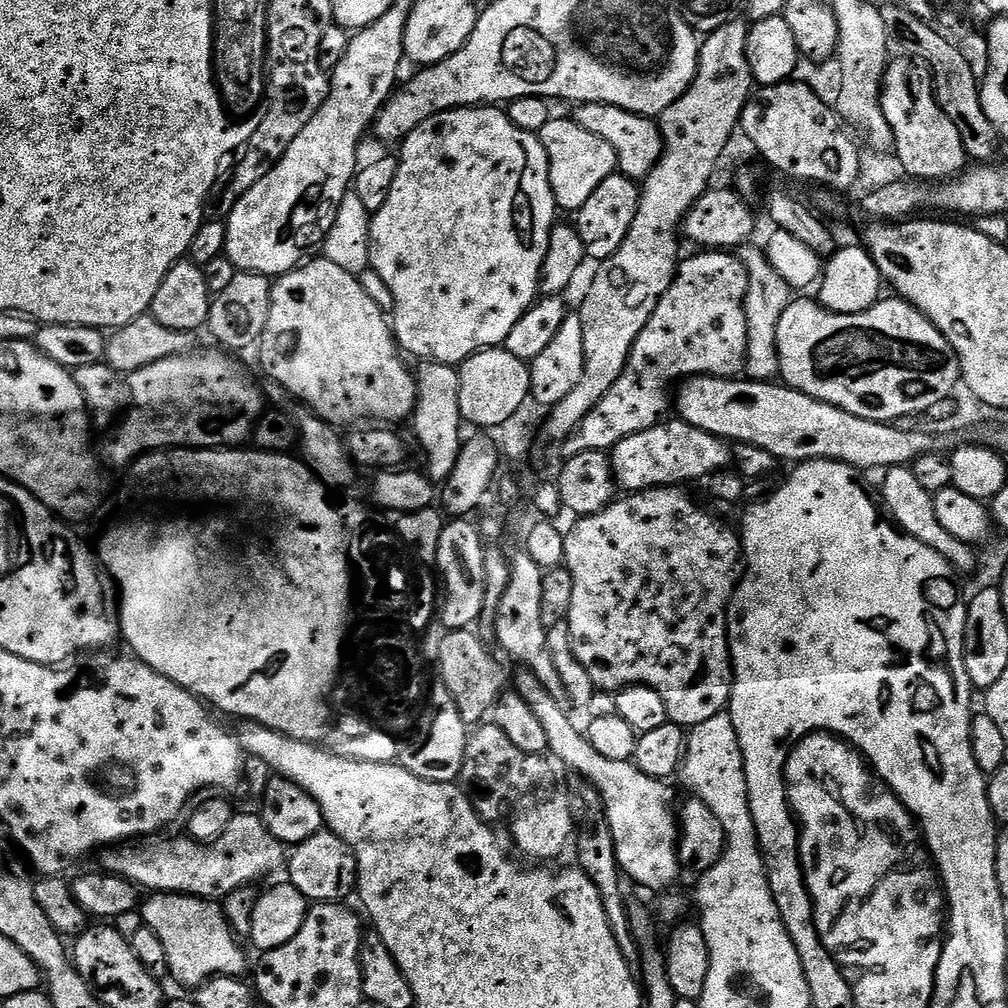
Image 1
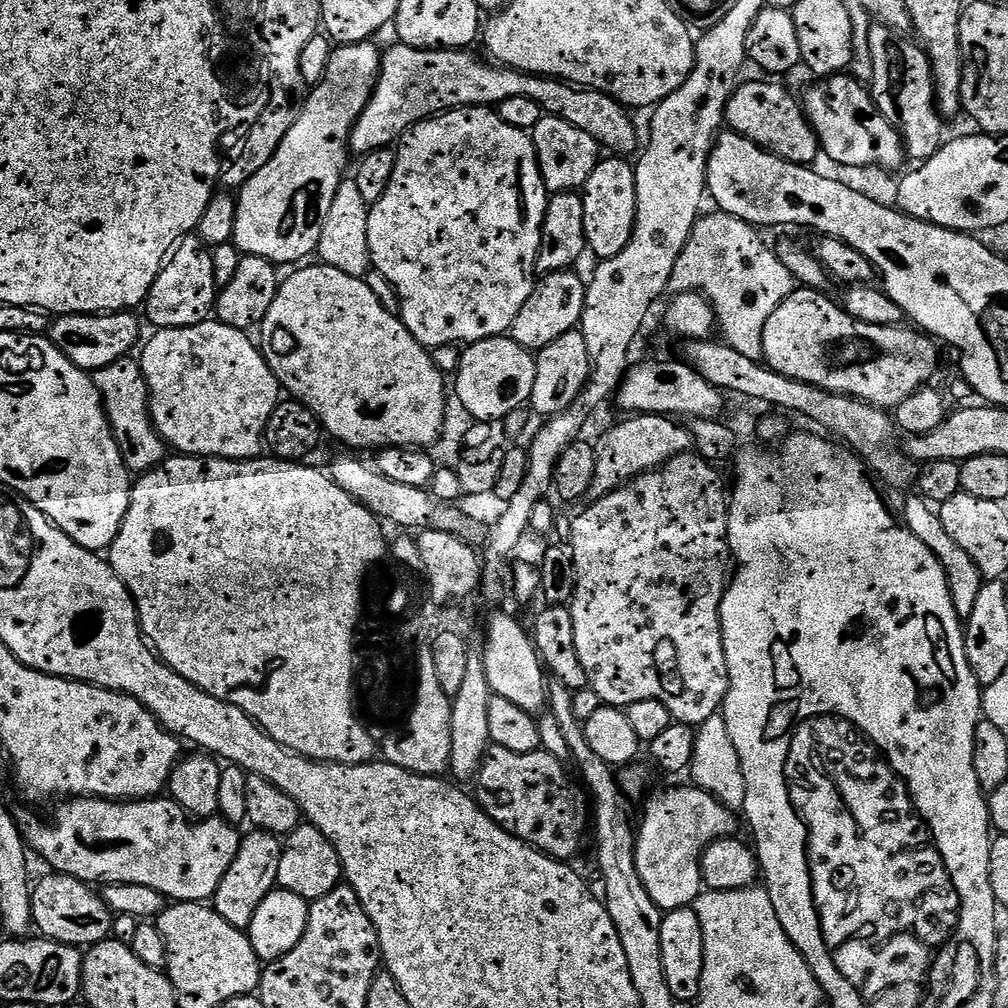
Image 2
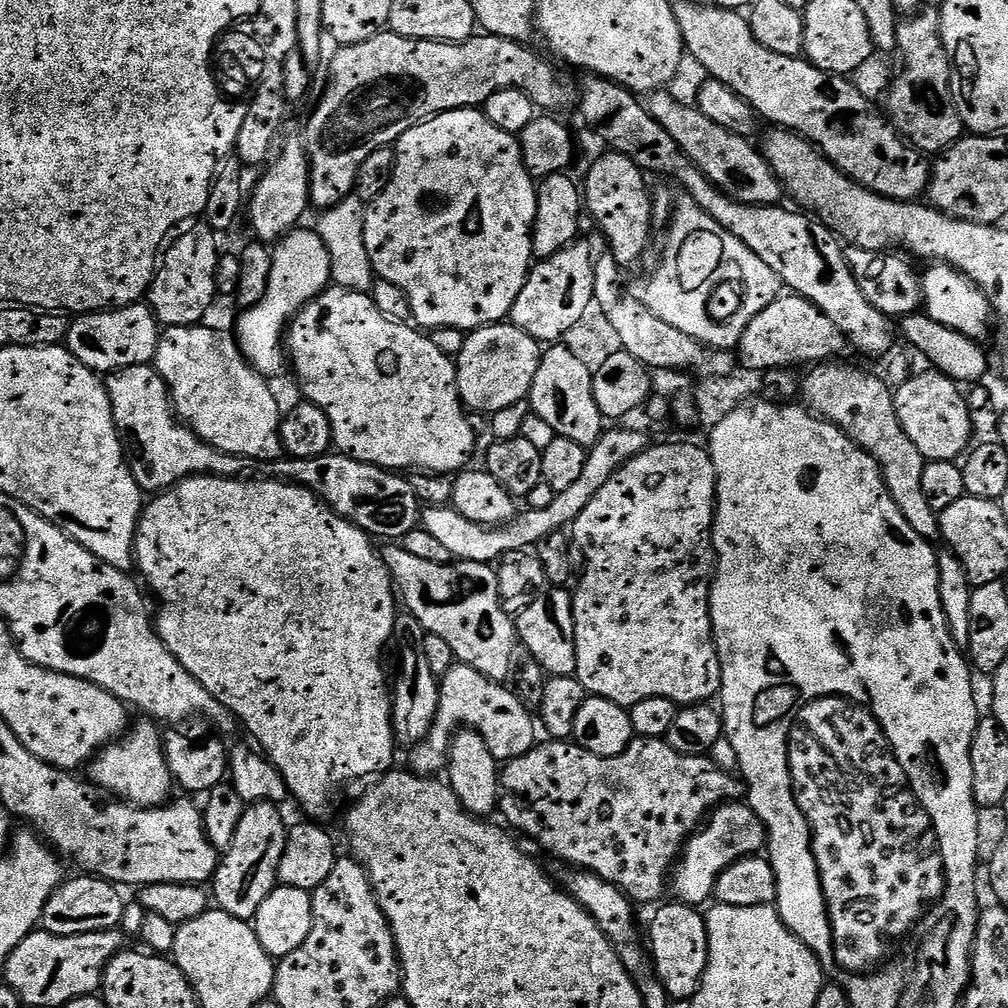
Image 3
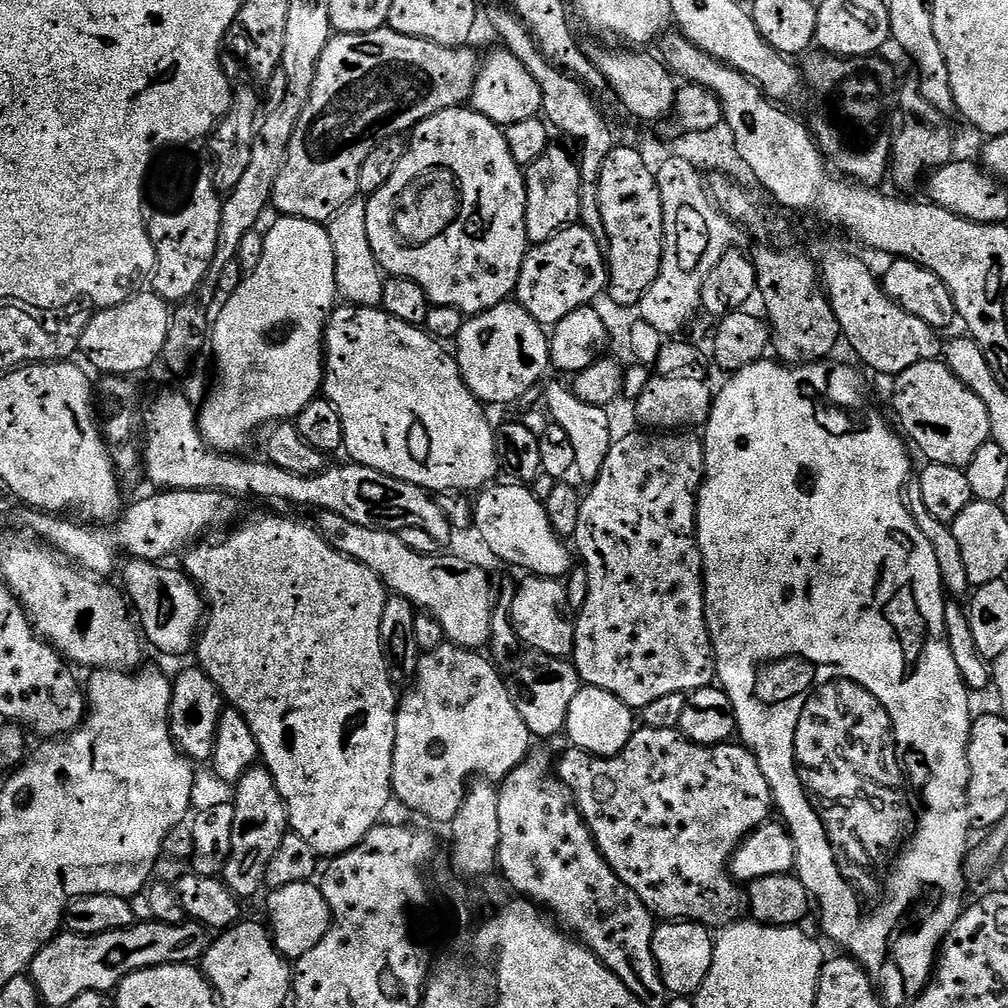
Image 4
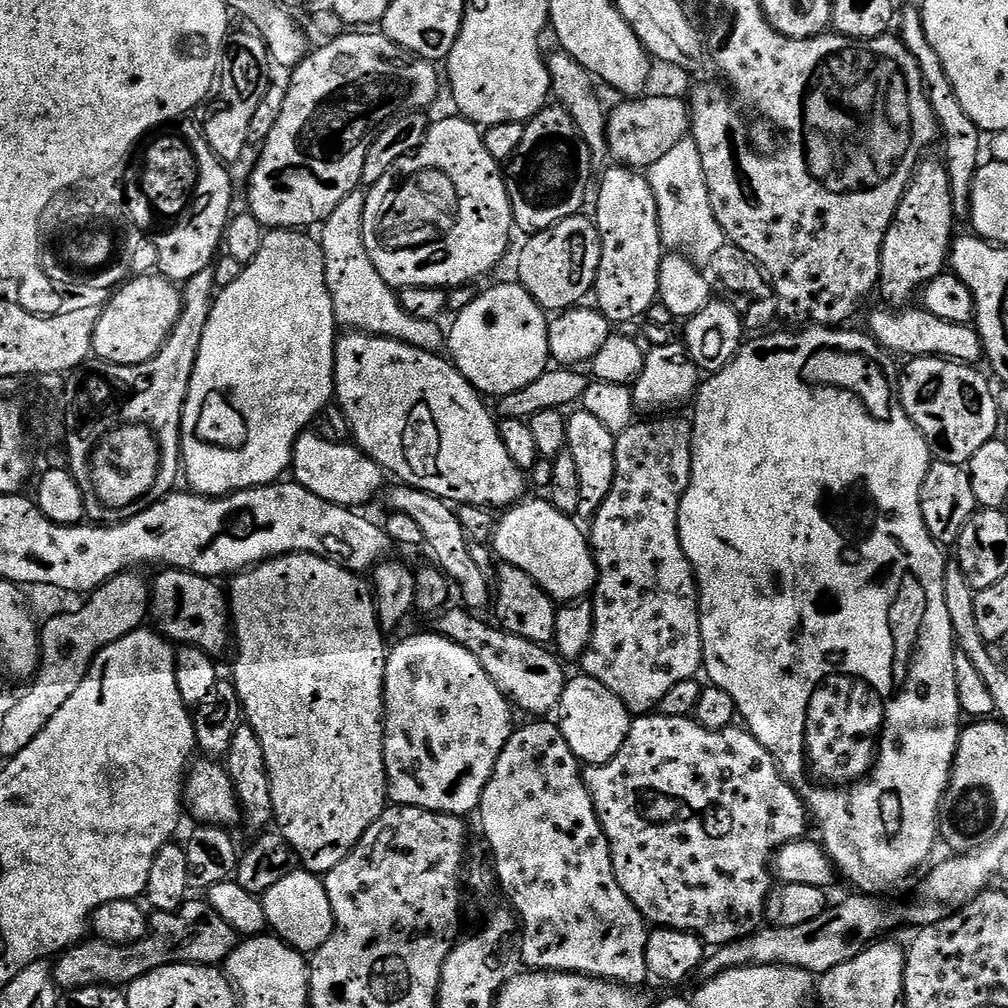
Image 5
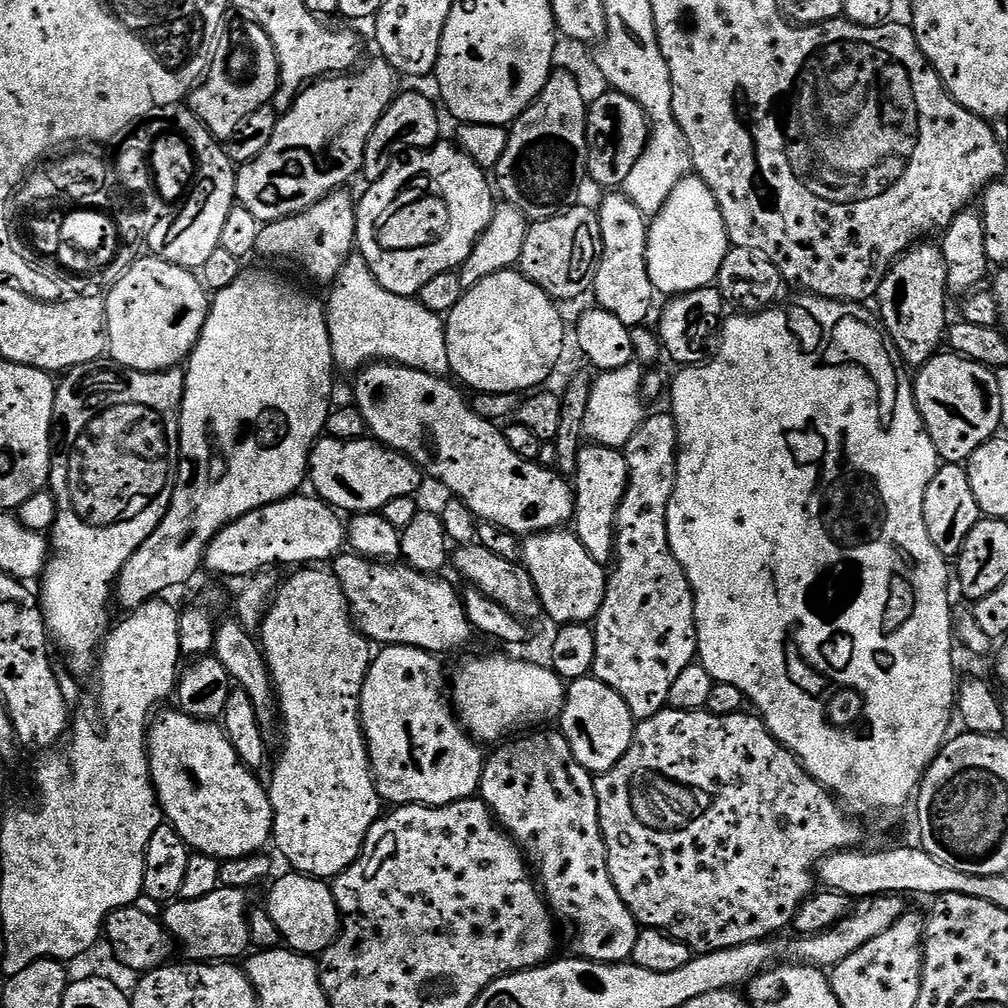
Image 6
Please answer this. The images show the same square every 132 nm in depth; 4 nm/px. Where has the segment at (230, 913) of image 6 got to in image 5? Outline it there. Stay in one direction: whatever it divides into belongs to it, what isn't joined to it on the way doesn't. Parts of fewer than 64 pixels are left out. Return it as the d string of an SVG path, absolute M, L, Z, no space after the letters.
M189 899L177 912L153 911L150 927L136 944L107 944L104 940L85 939L61 952L54 964L54 975L61 989L85 988L91 984L127 986L142 974L164 964L206 964L220 966L238 943L238 933L223 921L203 899Z

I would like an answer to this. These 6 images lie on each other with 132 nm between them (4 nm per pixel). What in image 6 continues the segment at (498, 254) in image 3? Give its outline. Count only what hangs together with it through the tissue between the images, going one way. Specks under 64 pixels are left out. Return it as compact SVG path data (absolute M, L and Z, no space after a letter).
M441 142L435 144L433 148L422 148L418 152L404 152L401 156L397 156L392 161L392 165L386 170L386 174L382 174L382 178L371 181L367 185L368 193L362 198L359 197L356 205L356 248L359 255L363 256L364 261L370 266L374 278L378 278L378 282L382 286L386 286L386 290L390 290L394 294L415 297L422 290L422 286L426 286L426 282L430 282L430 278L435 278L437 274L443 272L459 269L460 265L466 262L466 258L470 258L470 250L474 250L478 238L491 224L494 209L494 201L492 202L494 188L490 183L490 176L489 180L488 176L489 173L485 169L478 167L474 162L474 158L470 158L452 142L449 142L449 144Z

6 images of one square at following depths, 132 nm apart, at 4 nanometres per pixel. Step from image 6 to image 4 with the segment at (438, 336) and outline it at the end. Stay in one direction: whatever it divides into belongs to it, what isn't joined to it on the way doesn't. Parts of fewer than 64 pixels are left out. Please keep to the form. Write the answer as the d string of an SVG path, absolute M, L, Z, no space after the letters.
M364 198L351 200L338 214L327 221L330 242L334 246L334 270L336 291L341 301L358 308L378 308L382 305L385 273L376 261L370 246L370 234L366 234L366 210L368 201Z

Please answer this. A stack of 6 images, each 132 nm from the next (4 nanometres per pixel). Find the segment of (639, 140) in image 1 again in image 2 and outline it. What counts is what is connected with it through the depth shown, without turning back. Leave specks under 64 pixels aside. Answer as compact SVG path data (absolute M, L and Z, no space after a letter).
M399 42L389 52L385 51L380 58L380 76L376 79L376 88L372 91L370 102L364 113L356 119L352 128L350 148L353 153L373 152L376 148L395 145L400 137L413 128L418 122L429 120L431 116L439 116L441 112L453 108L478 108L481 106L498 106L506 102L506 98L530 98L538 102L541 113L549 116L561 116L570 126L578 126L578 130L586 130L590 138L594 138L601 149L610 151L620 158L631 157L636 148L636 124L631 120L629 109L619 104L612 96L593 88L581 88L569 84L566 80L557 80L555 76L529 76L519 72L517 68L506 68L487 59L479 60L472 50L455 48L411 48L409 44Z

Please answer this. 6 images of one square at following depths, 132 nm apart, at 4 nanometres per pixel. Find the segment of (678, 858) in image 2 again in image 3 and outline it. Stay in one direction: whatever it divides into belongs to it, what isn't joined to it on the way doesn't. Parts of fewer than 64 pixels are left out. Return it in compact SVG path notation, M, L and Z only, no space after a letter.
M746 802L721 804L707 817L706 823L684 845L676 872L676 896L681 904L707 905L721 874L734 862L765 851L768 830Z

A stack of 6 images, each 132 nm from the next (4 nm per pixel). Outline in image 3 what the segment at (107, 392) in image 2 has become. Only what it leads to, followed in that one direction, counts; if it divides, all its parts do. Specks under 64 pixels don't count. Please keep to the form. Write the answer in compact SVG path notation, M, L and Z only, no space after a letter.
M139 364L113 372L107 377L106 387L128 469L145 493L159 494L191 476L240 478L245 475L243 456L231 456L199 440L177 416L168 383L152 364Z

